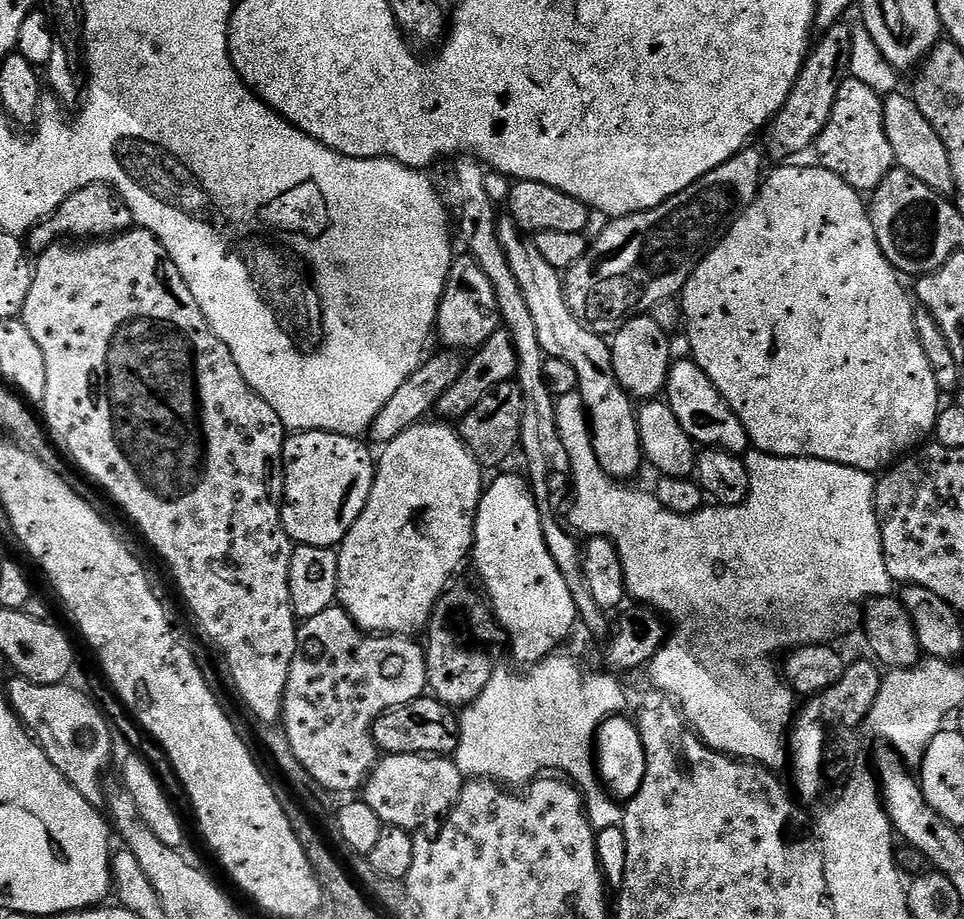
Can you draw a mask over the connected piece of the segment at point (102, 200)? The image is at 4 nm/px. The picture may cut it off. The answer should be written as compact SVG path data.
M91 184L67 196L56 212L53 212L47 220L40 221L31 232L27 233L26 244L33 253L39 254L61 238L68 238L64 236L111 238L129 231L132 227L130 206L116 195L116 189L108 187L107 184Z

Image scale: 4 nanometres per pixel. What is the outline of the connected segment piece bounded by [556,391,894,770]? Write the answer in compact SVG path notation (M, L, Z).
M571 392L557 399L556 417L558 434L562 438L562 446L566 446L566 454L570 454L572 467L572 499L566 513L571 531L584 538L601 536L610 540L618 550L618 558L622 558L628 596L636 599L633 601L641 605L655 608L662 614L665 621L671 624L672 620L673 626L676 627L673 632L671 629L664 645L657 650L647 665L646 672L652 675L652 680L656 683L653 685L676 701L680 711L684 713L685 720L688 721L689 728L700 737L700 741L707 748L727 756L734 756L738 760L755 762L769 770L779 769L779 764L783 760L785 763L786 760L786 737L793 727L794 717L798 712L798 697L784 679L778 667L778 660L776 664L775 656L779 652L784 654L793 648L801 648L807 644L836 642L839 636L844 636L855 628L857 631L862 624L862 605L876 596L890 596L894 592L894 581L890 578L890 570L886 570L880 523L876 517L877 481L873 473L825 460L807 460L805 456L771 456L765 452L752 450L743 457L748 471L748 497L741 504L736 508L705 506L689 516L679 516L663 508L651 491L639 492L636 488L628 488L632 486L617 482L606 474L606 470L602 470L592 449L592 429L579 392Z

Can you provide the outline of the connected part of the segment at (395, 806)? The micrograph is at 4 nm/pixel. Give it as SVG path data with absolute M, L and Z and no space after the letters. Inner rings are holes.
M418 754L385 755L377 759L375 768L364 781L362 798L384 825L420 830L416 828L435 816L443 817L451 809L465 783L465 777L456 769L455 759Z

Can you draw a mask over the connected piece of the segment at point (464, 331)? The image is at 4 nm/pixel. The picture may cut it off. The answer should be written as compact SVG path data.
M471 254L457 255L452 262L452 269L444 287L444 293L436 315L435 335L448 350L475 350L481 348L496 332L501 331L502 321L498 298L486 270L478 264Z

